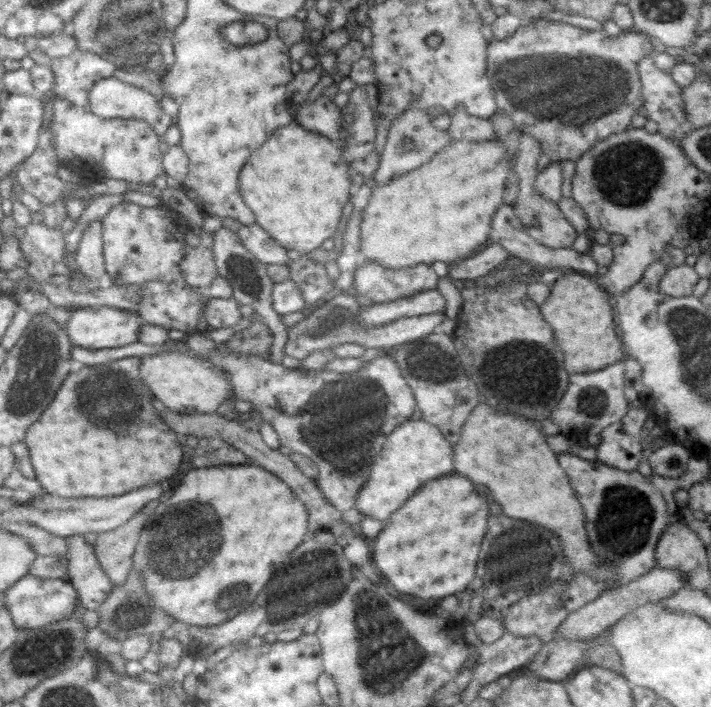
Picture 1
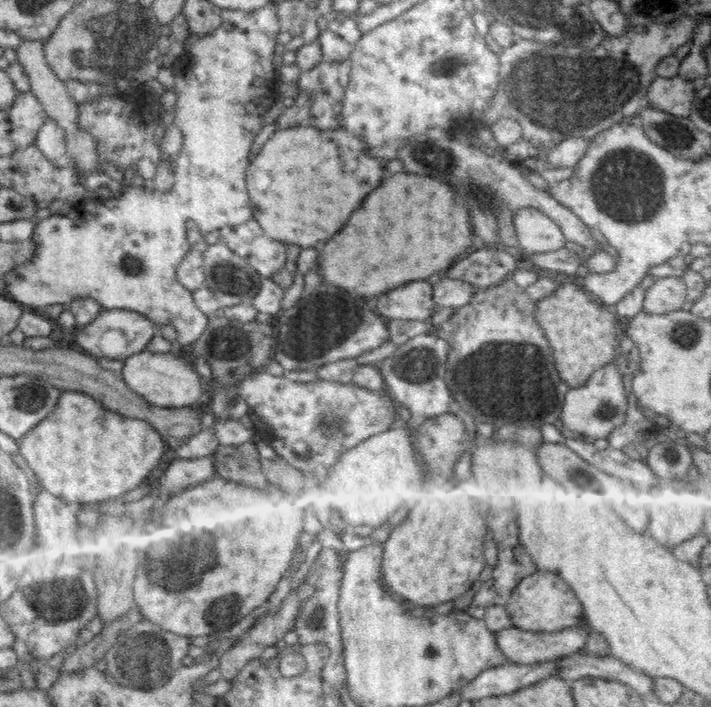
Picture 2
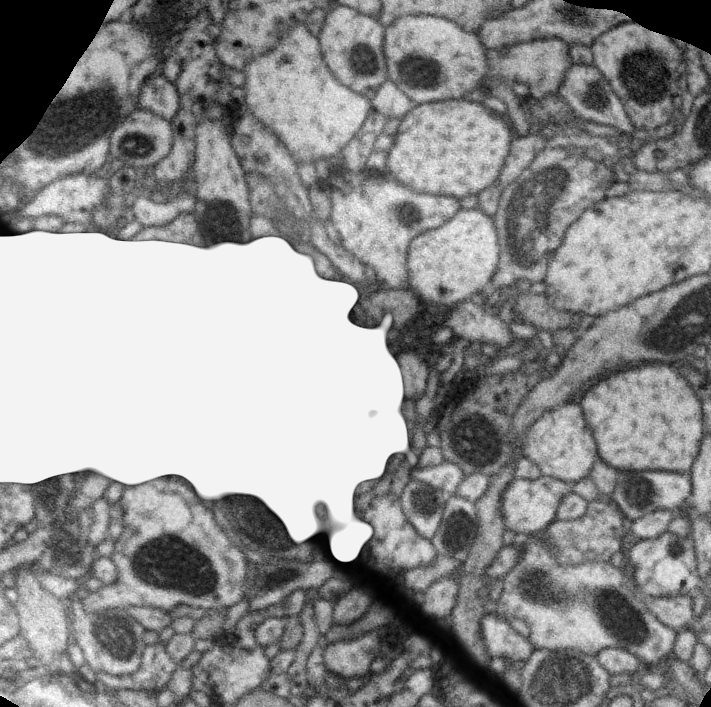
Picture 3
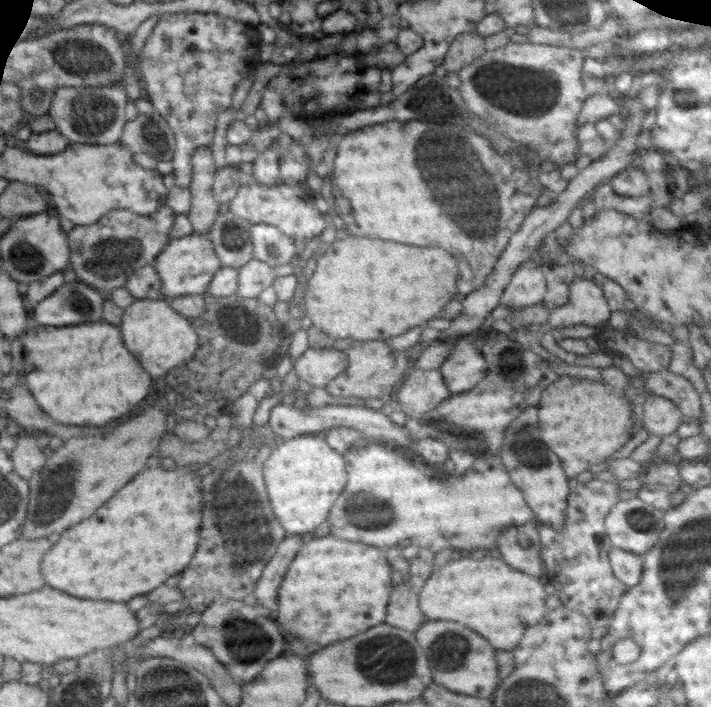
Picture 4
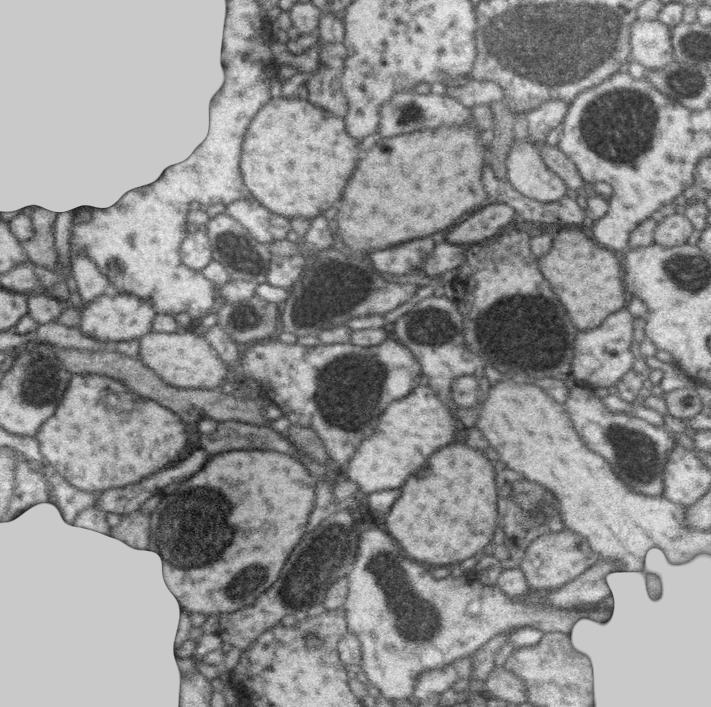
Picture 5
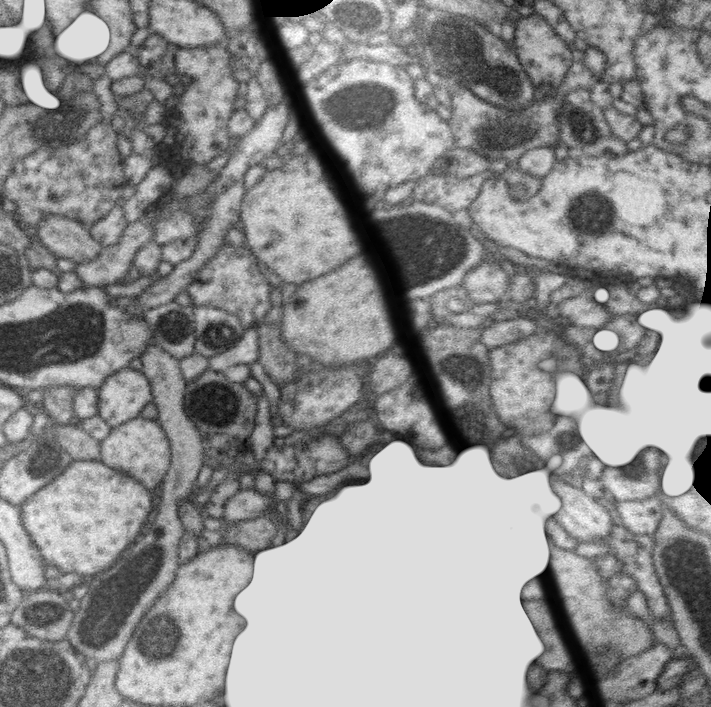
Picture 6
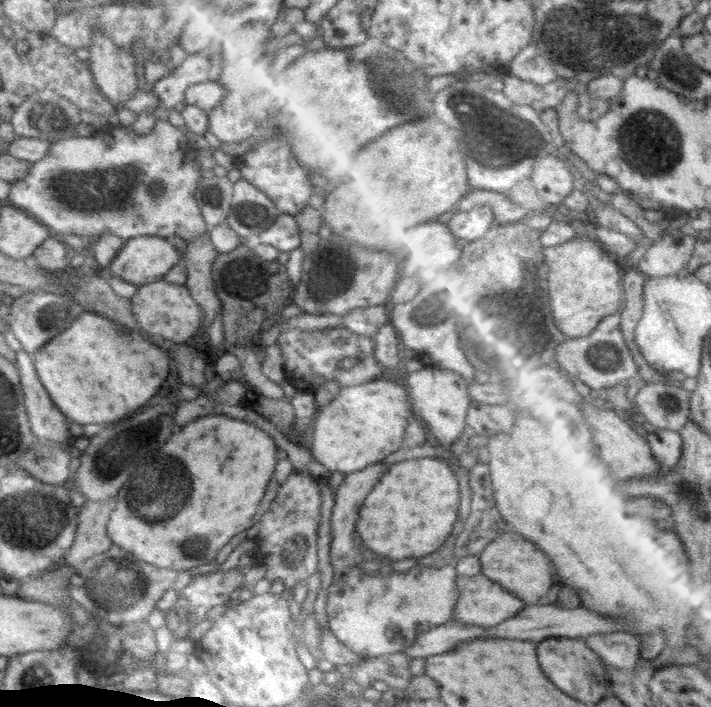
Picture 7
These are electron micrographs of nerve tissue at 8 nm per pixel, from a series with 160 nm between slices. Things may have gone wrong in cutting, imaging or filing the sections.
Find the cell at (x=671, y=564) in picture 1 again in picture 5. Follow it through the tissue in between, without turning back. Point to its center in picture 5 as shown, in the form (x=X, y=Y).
(x=686, y=478)

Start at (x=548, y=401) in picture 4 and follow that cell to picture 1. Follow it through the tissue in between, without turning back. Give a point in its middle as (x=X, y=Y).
(x=581, y=315)

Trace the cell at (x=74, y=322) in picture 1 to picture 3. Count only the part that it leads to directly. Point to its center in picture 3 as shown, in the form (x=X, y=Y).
(x=530, y=506)

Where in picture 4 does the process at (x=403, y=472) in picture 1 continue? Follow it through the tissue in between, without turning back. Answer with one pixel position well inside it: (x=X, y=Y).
(x=305, y=477)

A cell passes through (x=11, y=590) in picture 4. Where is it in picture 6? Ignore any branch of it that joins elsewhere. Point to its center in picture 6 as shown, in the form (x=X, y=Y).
(x=101, y=700)

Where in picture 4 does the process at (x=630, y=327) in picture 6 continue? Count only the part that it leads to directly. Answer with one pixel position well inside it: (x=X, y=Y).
(x=661, y=418)

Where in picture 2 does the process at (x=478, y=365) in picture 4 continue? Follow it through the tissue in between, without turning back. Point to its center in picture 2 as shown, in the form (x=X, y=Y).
(x=413, y=302)

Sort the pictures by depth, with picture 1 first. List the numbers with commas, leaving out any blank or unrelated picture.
1, 5, 2, 7, 6, 3, 4

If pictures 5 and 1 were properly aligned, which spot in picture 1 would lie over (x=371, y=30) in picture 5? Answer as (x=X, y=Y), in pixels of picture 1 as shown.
(x=392, y=63)

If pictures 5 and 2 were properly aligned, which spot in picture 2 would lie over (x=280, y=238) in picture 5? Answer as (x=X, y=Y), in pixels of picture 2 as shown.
(x=275, y=265)

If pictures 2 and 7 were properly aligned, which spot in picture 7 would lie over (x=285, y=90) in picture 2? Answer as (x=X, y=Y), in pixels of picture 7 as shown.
(x=309, y=13)

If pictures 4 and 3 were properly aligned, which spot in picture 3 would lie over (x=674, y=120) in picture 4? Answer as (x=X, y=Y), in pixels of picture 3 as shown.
(x=28, y=504)

